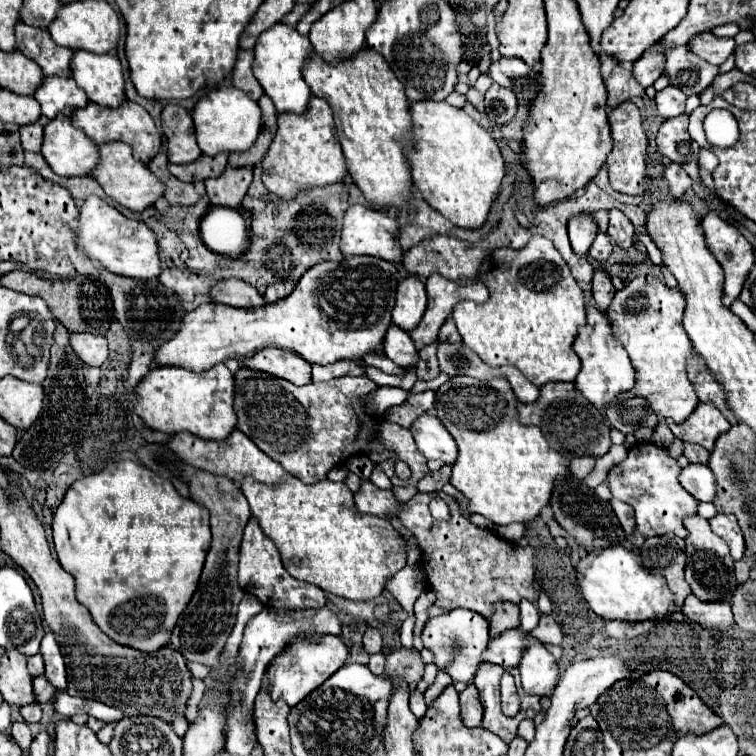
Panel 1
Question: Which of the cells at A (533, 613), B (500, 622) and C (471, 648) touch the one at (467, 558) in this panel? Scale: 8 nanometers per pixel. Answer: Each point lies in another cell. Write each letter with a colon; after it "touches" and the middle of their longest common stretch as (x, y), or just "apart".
A: touches (528, 599)
B: touches (502, 600)
C: touches (470, 609)

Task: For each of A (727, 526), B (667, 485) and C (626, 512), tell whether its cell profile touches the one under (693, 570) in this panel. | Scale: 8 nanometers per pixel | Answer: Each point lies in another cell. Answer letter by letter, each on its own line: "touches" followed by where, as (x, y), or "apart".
A: touches (722, 539)
B: touches (684, 524)
C: apart

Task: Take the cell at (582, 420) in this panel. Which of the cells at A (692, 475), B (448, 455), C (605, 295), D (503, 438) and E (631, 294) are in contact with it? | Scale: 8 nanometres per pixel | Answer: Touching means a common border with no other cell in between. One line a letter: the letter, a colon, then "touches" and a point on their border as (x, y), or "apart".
A: apart
B: apart
C: apart
D: touches (540, 432)
E: touches (608, 422)

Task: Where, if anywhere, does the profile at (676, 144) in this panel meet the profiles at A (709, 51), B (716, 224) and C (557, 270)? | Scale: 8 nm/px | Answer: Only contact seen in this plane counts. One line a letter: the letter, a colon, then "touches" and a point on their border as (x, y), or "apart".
A: apart
B: apart
C: apart

